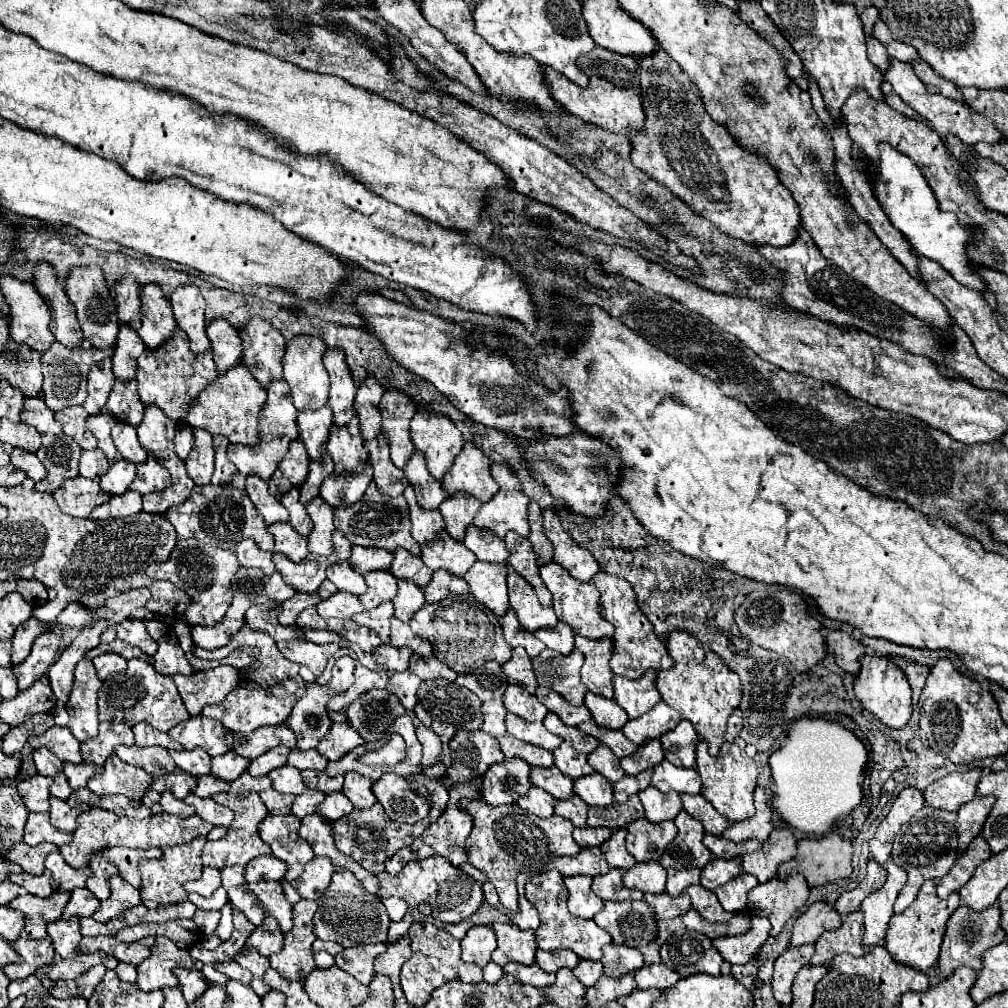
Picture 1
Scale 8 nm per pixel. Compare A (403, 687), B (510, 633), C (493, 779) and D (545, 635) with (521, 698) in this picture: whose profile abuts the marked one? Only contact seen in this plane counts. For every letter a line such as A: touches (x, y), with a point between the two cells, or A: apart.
A: apart
B: apart
C: apart
D: apart

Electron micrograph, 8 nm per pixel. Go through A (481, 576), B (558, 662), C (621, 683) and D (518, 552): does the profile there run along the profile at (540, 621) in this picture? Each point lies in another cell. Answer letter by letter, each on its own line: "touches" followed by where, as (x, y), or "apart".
A: touches (507, 588)
B: apart
C: apart
D: touches (531, 586)

